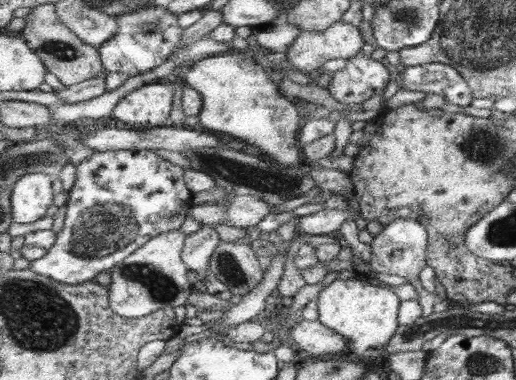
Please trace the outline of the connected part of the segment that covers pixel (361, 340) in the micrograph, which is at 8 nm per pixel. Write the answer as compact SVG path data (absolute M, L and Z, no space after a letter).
M354 276L351 279L336 279L323 287L316 298L319 304L319 321L345 336L349 344L347 356L357 357L373 362L383 352L387 344L399 330L400 296L394 294L388 287L378 286L368 282L366 277Z

